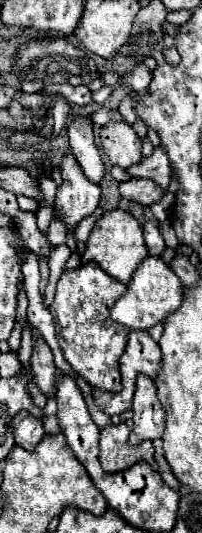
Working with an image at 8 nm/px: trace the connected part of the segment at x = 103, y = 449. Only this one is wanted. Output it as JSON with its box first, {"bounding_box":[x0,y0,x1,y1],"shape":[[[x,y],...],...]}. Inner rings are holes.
{"bounding_box":[100,424,154,472],"shape":[[[110,424],[100,432],[100,462],[106,472],[120,472],[136,462],[144,460],[154,464],[154,446],[152,442],[142,442],[132,446],[128,442],[130,428],[126,424]]]}

